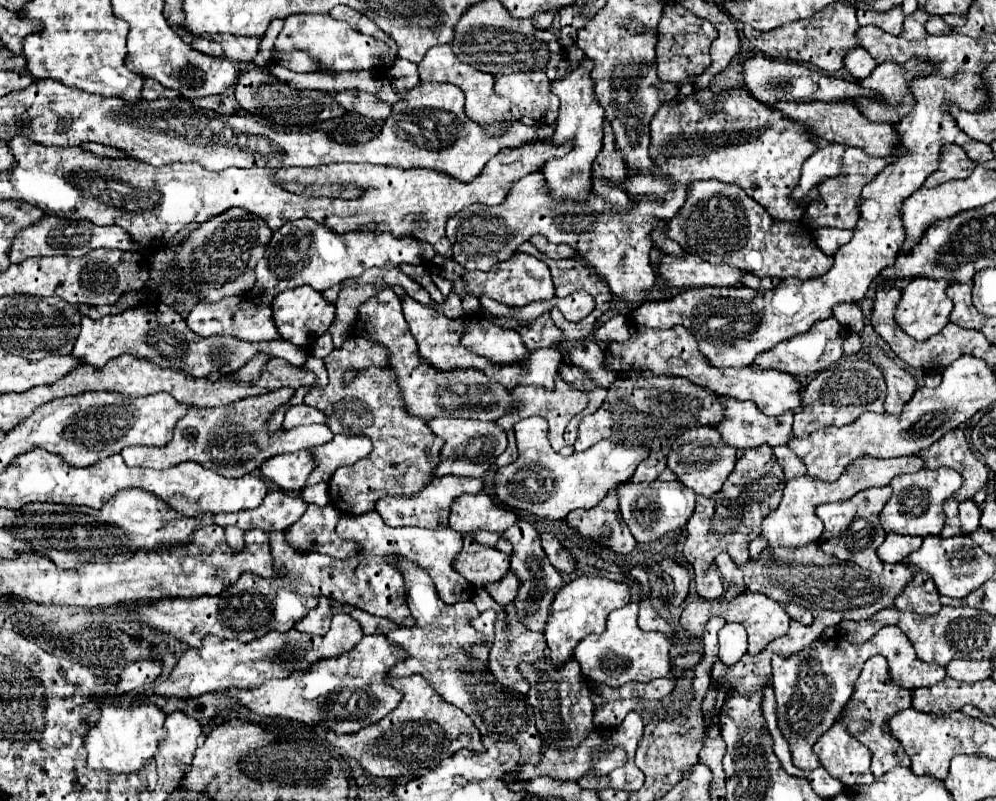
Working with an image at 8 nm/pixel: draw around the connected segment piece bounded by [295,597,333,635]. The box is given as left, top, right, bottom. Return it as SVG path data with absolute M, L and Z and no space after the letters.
M321 597L317 609L311 609L301 621L295 623L297 631L305 631L305 633L313 633L313 635L325 635L329 631L329 623L331 623L331 601L327 597Z

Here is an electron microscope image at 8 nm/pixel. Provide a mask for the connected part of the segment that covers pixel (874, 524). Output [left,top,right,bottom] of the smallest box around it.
[817,487,891,573]

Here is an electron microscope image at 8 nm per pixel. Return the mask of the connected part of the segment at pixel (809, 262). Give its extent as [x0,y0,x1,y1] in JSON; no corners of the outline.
[667,181,833,281]

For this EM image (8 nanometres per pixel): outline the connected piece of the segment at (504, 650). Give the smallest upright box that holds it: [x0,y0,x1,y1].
[473,589,547,695]

